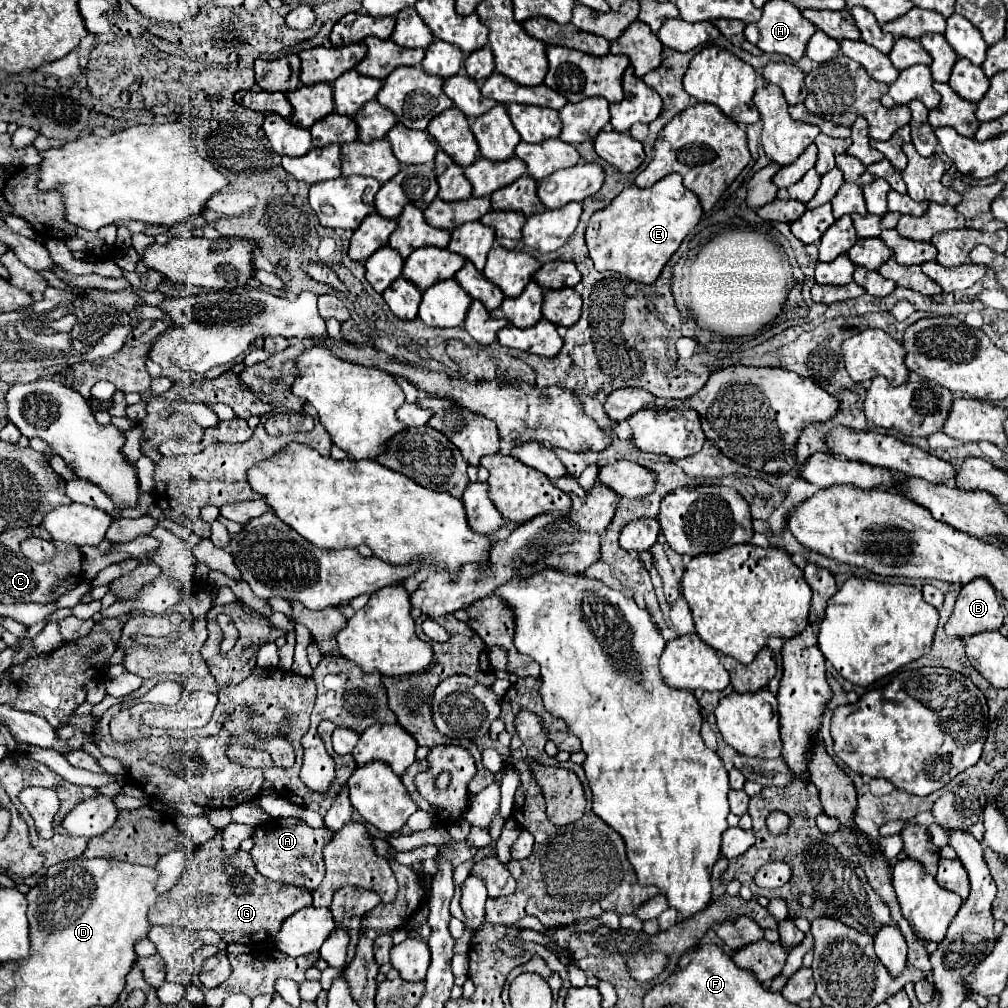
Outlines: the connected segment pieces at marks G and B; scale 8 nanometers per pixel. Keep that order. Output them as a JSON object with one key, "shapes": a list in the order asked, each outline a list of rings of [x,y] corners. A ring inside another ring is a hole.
{"shapes":[[[[219,832],[213,840],[197,848],[177,884],[165,892],[153,908],[149,908],[147,918],[151,924],[171,924],[185,930],[213,930],[227,944],[237,942],[255,946],[257,942],[273,938],[285,918],[313,904],[311,892],[303,886],[285,886],[265,878],[255,868],[249,852],[239,850],[233,856],[233,864],[223,866],[221,846],[223,842]],[[199,894],[209,894],[205,904],[199,902]]],[[[975,578],[961,588],[953,614],[945,624],[945,634],[963,640],[977,632],[999,630],[1003,618],[1005,610],[995,588],[985,578]]]]}

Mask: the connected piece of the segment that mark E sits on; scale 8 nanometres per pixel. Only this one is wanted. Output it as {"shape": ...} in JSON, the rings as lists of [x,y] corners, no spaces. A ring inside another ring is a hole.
{"shape":[[[669,174],[651,188],[629,186],[589,220],[585,232],[589,256],[599,272],[611,270],[631,278],[633,282],[653,284],[701,216],[703,210],[699,198],[683,186],[679,174]]]}

